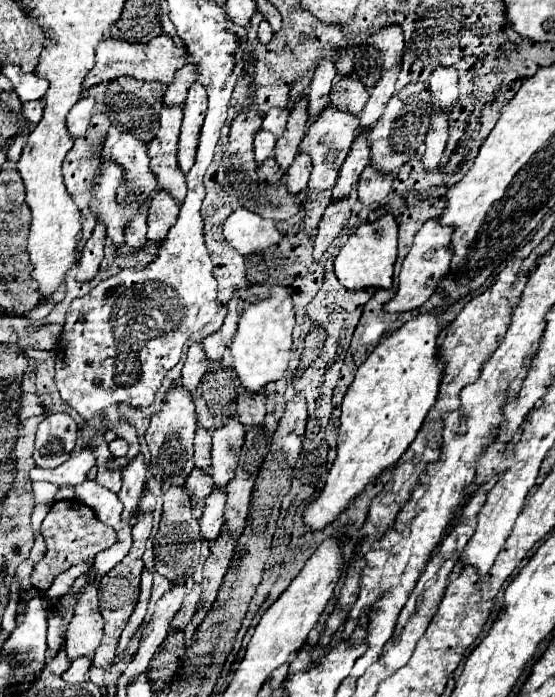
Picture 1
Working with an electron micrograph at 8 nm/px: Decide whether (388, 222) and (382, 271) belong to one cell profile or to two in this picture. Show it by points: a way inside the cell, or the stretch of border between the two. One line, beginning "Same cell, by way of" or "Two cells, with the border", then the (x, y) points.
Same cell, by way of (386, 247)

